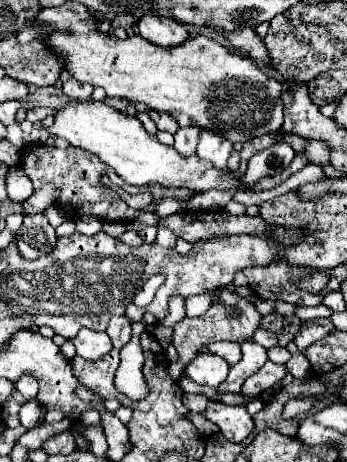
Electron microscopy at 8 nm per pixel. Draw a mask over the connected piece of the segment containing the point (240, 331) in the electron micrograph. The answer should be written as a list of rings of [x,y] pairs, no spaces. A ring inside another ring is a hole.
[[[218,289],[216,301],[210,305],[210,309],[204,315],[194,317],[194,319],[184,319],[184,321],[180,321],[180,323],[174,325],[172,345],[178,351],[178,361],[168,365],[168,375],[174,381],[178,381],[182,365],[186,365],[188,361],[194,359],[194,355],[200,349],[200,345],[208,345],[210,341],[238,341],[238,343],[242,343],[242,341],[250,339],[252,333],[258,329],[260,319],[262,319],[262,315],[256,309],[254,299],[240,297],[240,295],[236,295],[236,293],[228,291],[228,289]]]

